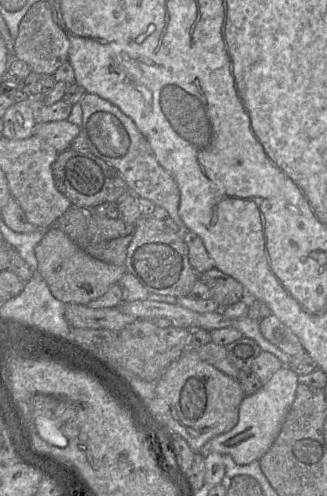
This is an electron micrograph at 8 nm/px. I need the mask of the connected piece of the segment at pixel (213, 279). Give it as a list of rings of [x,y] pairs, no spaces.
[[[216,267],[200,274],[199,279],[210,288],[211,298],[218,307],[228,307],[246,296],[246,291],[240,282]]]

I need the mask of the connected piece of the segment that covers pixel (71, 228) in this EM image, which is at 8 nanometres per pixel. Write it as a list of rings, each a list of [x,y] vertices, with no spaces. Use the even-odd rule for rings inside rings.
[[[71,205],[62,216],[55,220],[52,226],[67,234],[91,257],[116,266],[125,265],[127,248],[134,236],[134,225],[129,225],[120,218],[103,218],[89,208]]]

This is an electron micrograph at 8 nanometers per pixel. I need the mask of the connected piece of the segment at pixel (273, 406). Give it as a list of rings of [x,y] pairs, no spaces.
[[[287,366],[280,368],[259,391],[245,396],[239,407],[239,420],[236,426],[229,432],[210,439],[200,452],[204,455],[212,452],[229,454],[239,465],[259,460],[278,437],[285,417],[295,400],[298,384],[298,375],[293,370]]]

